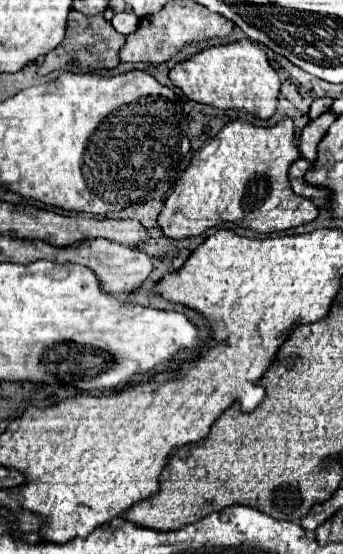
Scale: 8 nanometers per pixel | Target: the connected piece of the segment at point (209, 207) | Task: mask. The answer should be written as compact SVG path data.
M289 117L281 119L273 127L257 127L247 121L229 121L217 135L219 145L211 155L195 153L191 165L185 169L175 189L167 197L163 211L159 213L159 227L167 237L183 239L191 235L201 235L205 229L217 225L219 221L235 221L243 227L255 229L259 233L285 231L297 225L305 225L319 215L319 209L311 199L295 195L289 185L289 167L299 159L299 151L295 147L295 131L293 121Z

